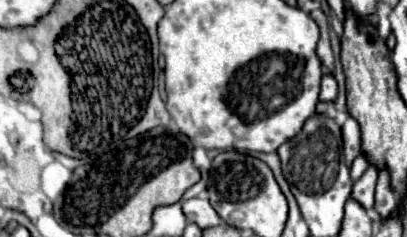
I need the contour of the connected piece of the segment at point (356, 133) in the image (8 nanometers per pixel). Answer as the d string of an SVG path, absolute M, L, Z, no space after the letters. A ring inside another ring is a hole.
M350 116L346 124L342 126L342 140L344 140L344 158L350 166L352 160L362 152L362 136L360 136L360 124Z

